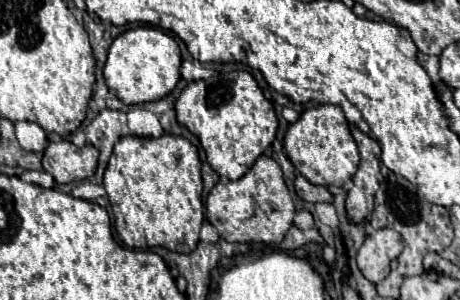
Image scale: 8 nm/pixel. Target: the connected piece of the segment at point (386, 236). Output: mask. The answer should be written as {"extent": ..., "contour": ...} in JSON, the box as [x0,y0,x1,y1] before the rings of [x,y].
{"extent":[356,229,404,283],"contour":[[[378,229],[370,233],[362,243],[356,255],[358,269],[372,283],[380,283],[390,273],[390,261],[400,255],[402,247],[404,243],[398,231]]]}

